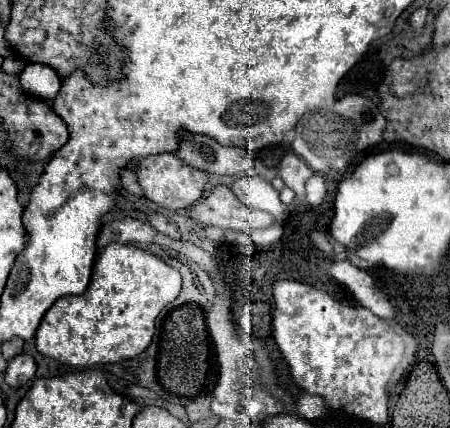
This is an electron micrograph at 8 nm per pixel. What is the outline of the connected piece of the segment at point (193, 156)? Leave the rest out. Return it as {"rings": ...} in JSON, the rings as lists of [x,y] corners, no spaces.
{"rings":[[[187,130],[179,132],[179,148],[175,156],[185,164],[213,174],[249,174],[253,168],[253,154],[245,148],[223,146],[215,138],[205,134],[191,134]]]}

